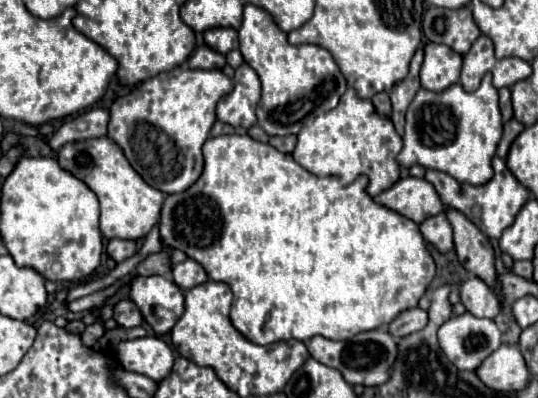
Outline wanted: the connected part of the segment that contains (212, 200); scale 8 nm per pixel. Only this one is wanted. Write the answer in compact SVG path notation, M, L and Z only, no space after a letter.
M229 134L229 136L217 136L217 138L207 138L203 144L203 156L205 156L205 168L199 180L189 186L185 192L179 194L169 194L163 202L161 210L161 220L159 220L159 234L161 234L161 244L171 248L171 250L181 250L187 254L187 258L199 262L207 276L215 282L225 282L233 290L233 306L231 306L231 322L233 326L249 340L261 346L279 342L279 340L301 340L307 342L313 336L323 336L329 340L347 340L359 332L375 330L381 326L387 326L393 322L399 312L405 308L417 306L419 298L425 294L429 282L435 276L435 262L431 254L425 248L423 236L419 232L419 226L411 222L409 218L379 206L373 202L373 198L365 192L367 178L361 176L351 184L341 182L335 176L319 178L305 168L301 168L291 154L281 154L277 148L263 144L259 140L253 140L251 136L239 136L239 134Z

